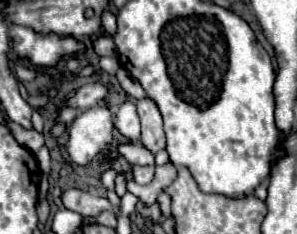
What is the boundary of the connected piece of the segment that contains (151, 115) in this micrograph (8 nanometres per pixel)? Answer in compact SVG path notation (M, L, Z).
M151 98L137 100L137 112L141 118L141 142L153 154L165 148L165 134L163 134L163 120L157 104Z

